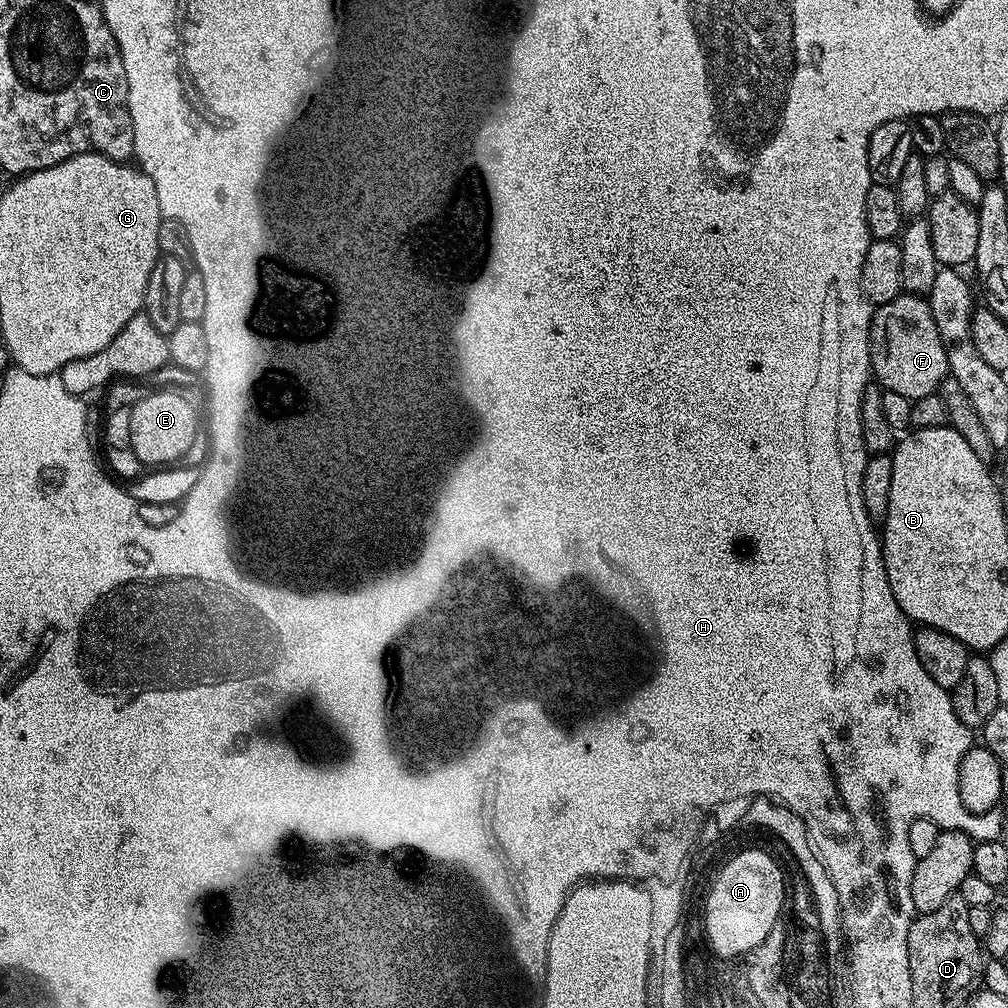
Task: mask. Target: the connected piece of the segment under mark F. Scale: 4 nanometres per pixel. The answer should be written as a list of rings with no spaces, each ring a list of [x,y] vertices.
[[[901,294],[890,302],[879,305],[873,311],[870,350],[872,351],[871,375],[875,383],[879,384],[885,393],[893,392],[894,395],[901,396],[905,402],[939,393],[940,383],[949,379],[948,346],[942,334],[938,334],[938,322],[934,322],[934,314],[923,295]]]

